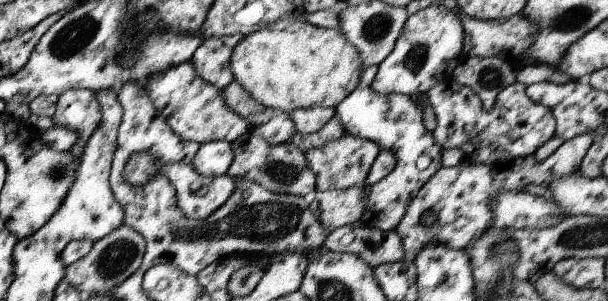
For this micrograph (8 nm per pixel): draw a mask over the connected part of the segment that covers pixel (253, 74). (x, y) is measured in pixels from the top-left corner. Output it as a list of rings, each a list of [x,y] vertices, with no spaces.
[[[284,20],[270,23],[268,27],[242,37],[242,41],[232,51],[230,69],[234,80],[238,81],[258,104],[286,114],[294,109],[319,106],[335,109],[340,101],[344,101],[356,89],[364,71],[358,51],[342,34],[340,28],[320,28],[308,21],[288,23]]]

